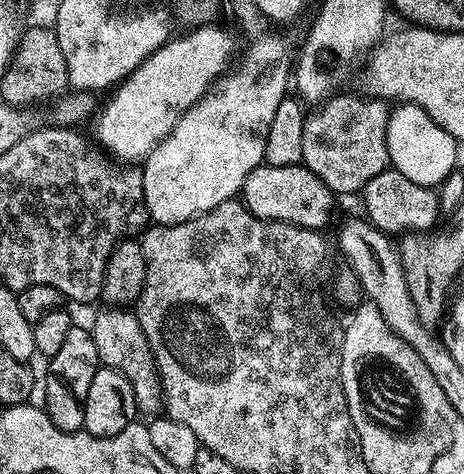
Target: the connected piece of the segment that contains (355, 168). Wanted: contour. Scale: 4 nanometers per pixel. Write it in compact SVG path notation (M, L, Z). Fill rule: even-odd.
M371 95L339 96L326 100L314 116L309 115L302 130L302 164L320 179L332 194L338 192L359 193L372 178L390 168L388 147L386 146L386 126L388 125L389 105Z

